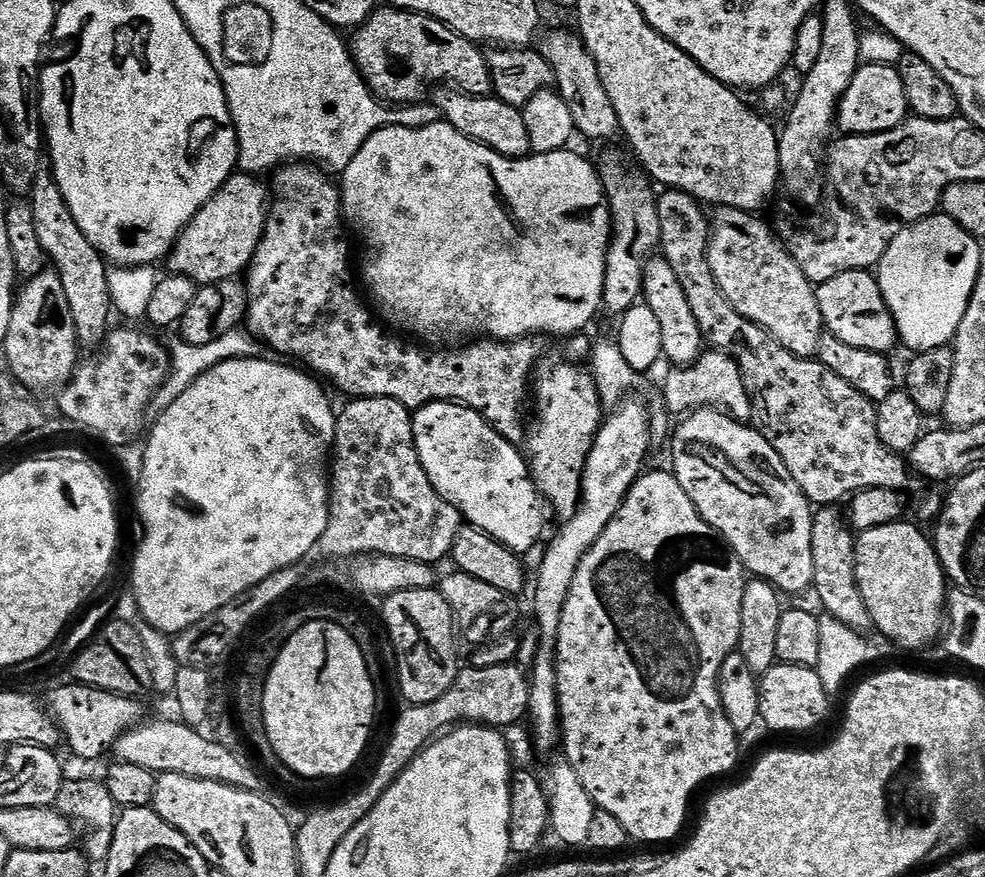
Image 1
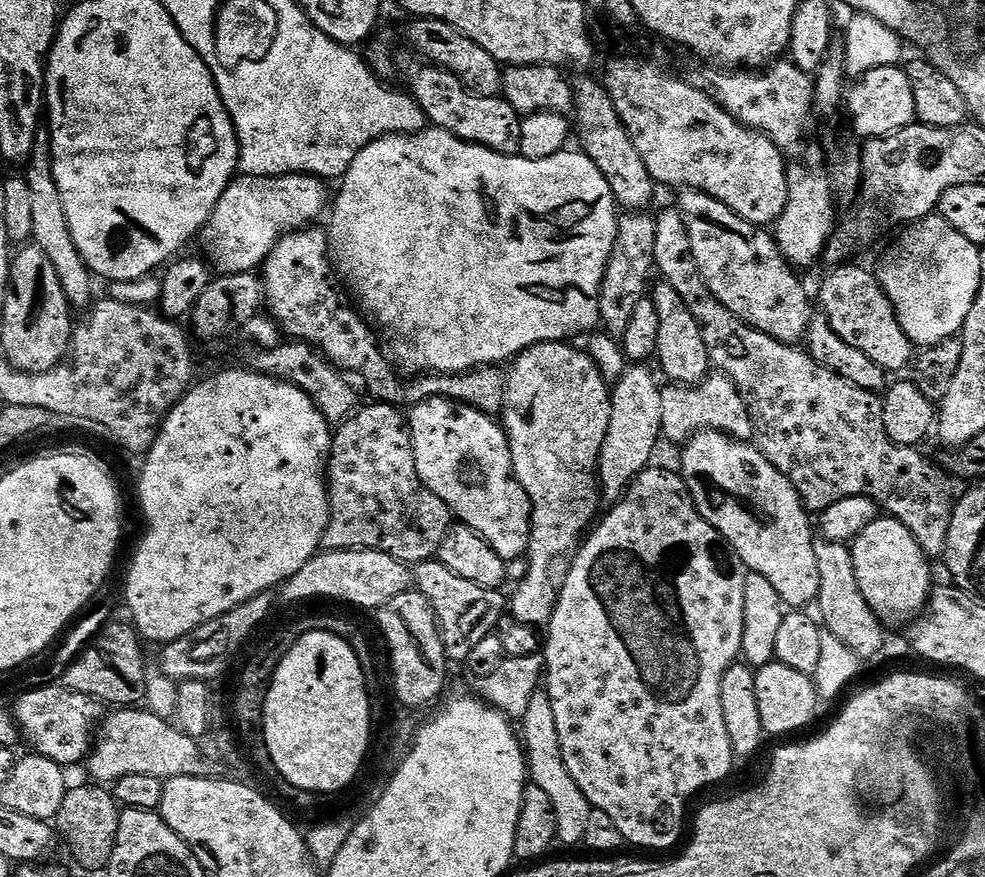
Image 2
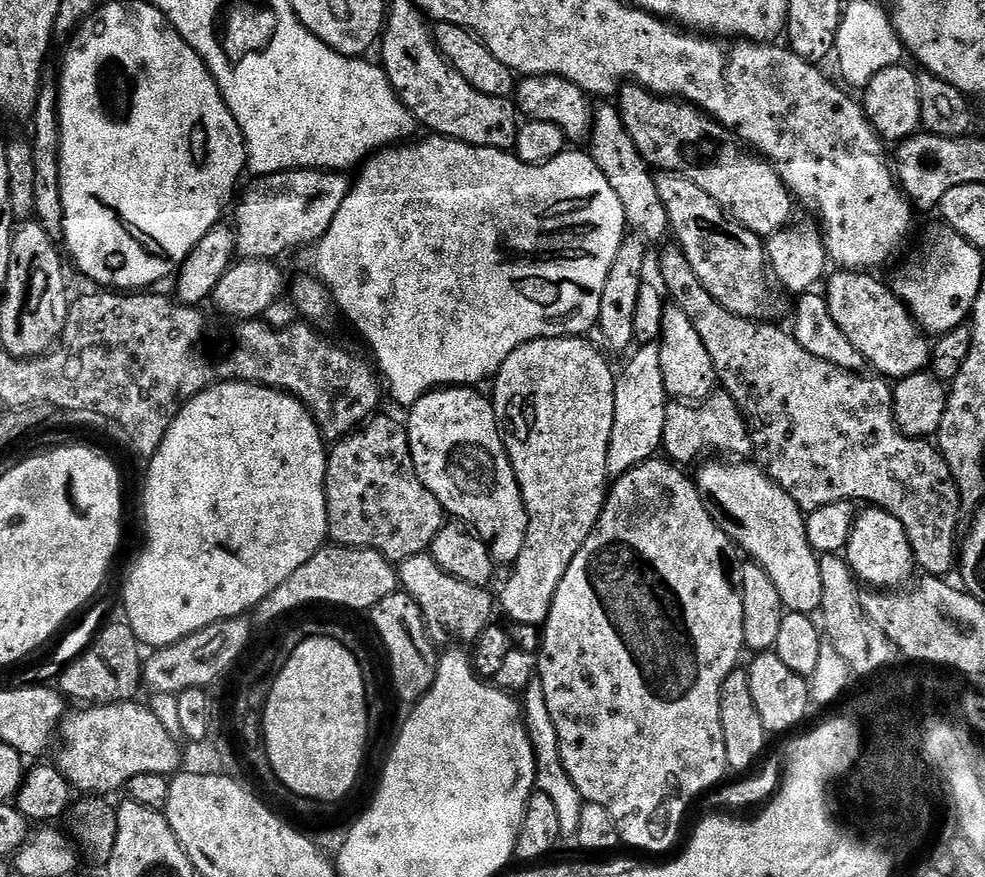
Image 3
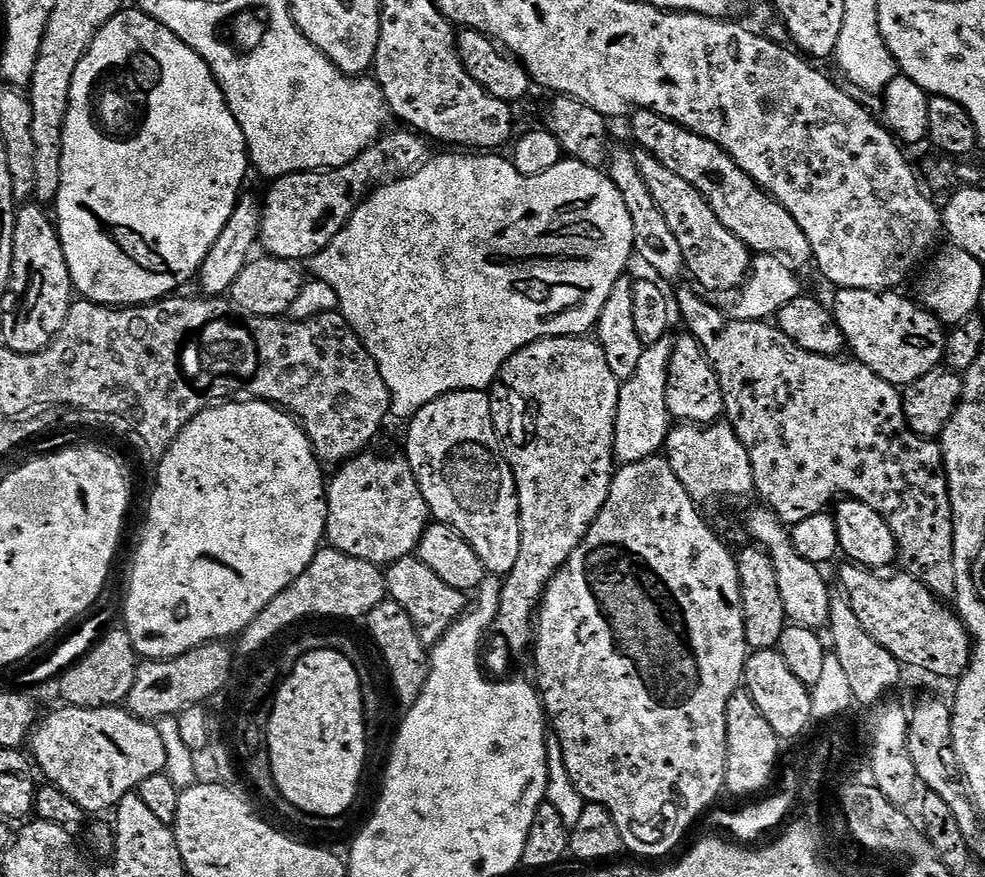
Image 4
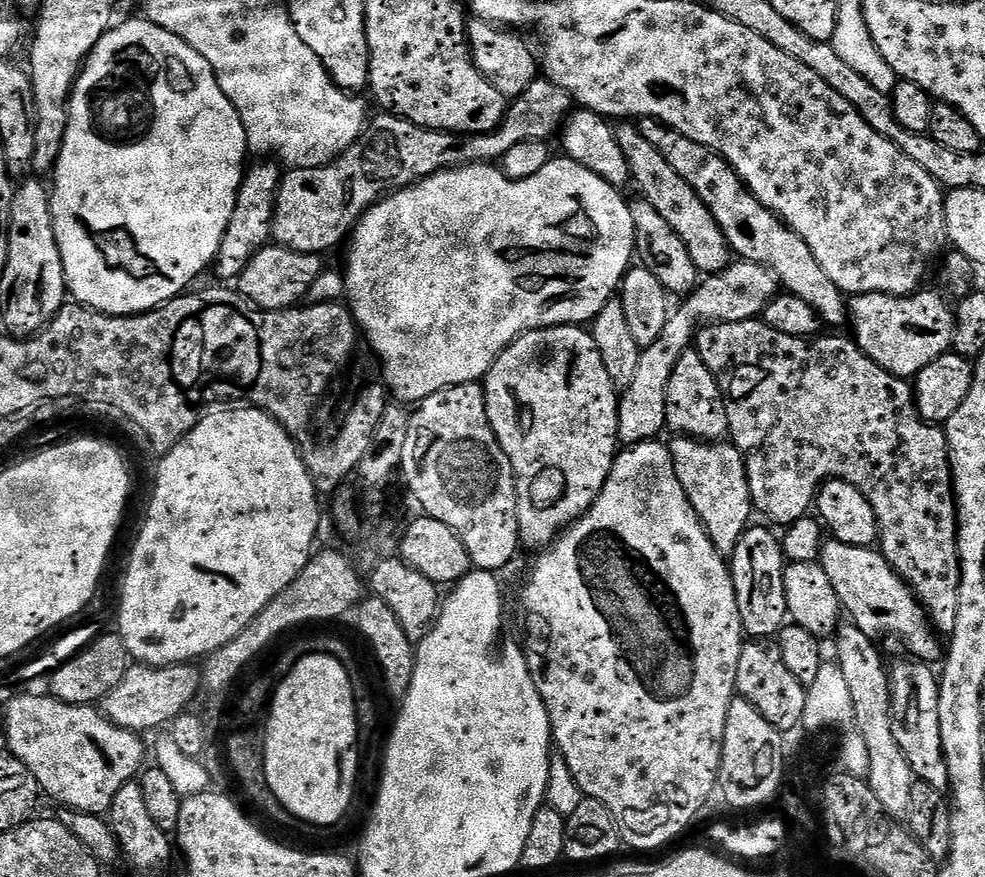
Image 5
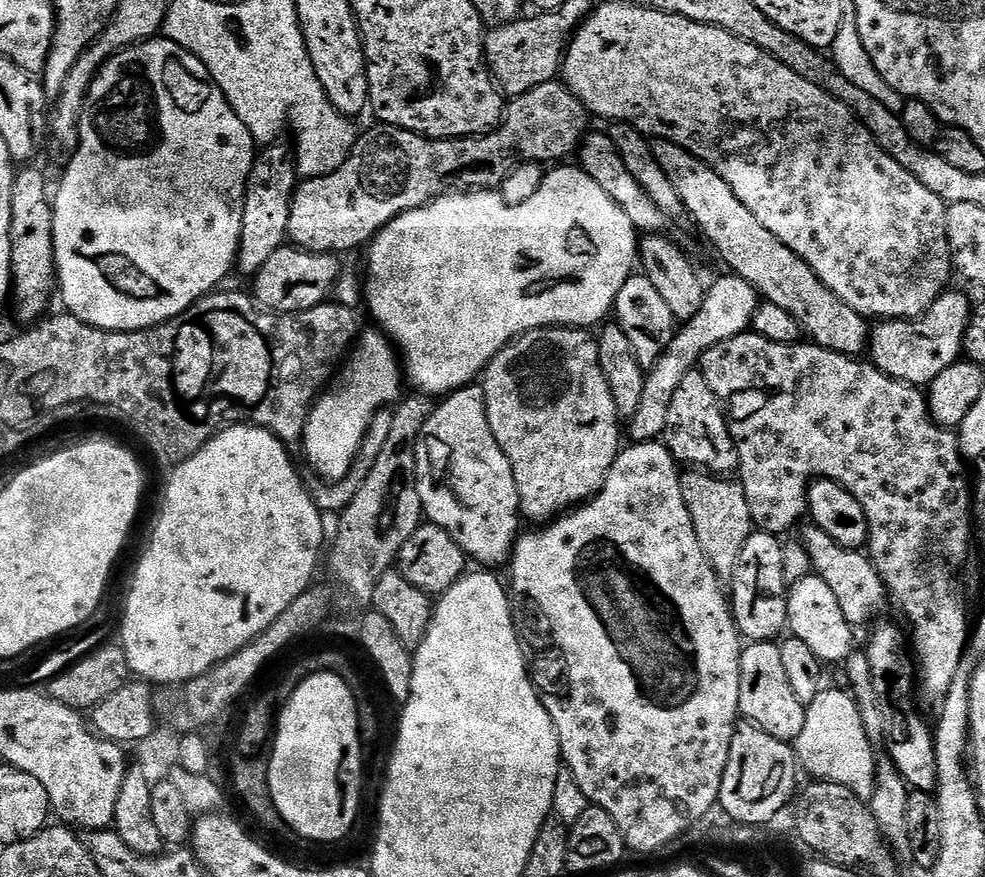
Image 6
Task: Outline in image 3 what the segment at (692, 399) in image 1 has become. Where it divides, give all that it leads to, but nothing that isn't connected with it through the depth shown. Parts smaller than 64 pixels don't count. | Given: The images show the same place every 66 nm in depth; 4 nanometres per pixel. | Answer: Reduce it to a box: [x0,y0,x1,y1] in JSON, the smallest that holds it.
[663,390,753,466]

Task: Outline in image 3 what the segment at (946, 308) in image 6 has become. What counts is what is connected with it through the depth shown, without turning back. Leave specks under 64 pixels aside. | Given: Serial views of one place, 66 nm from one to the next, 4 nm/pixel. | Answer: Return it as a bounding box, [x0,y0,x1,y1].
[826,270,932,382]

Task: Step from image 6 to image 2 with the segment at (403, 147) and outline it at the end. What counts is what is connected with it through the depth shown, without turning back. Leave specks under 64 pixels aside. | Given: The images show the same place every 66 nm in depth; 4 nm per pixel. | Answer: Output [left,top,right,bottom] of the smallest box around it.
[202,174,330,276]

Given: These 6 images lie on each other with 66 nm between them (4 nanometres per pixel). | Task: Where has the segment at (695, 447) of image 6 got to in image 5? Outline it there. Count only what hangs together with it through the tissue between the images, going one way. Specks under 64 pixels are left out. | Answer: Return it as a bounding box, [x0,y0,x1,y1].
[664,350,728,442]

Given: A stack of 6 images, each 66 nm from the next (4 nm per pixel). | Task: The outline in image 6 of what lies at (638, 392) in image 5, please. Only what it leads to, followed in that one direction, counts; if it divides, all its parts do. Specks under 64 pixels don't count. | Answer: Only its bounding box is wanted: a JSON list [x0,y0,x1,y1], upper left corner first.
[630,275,758,441]

